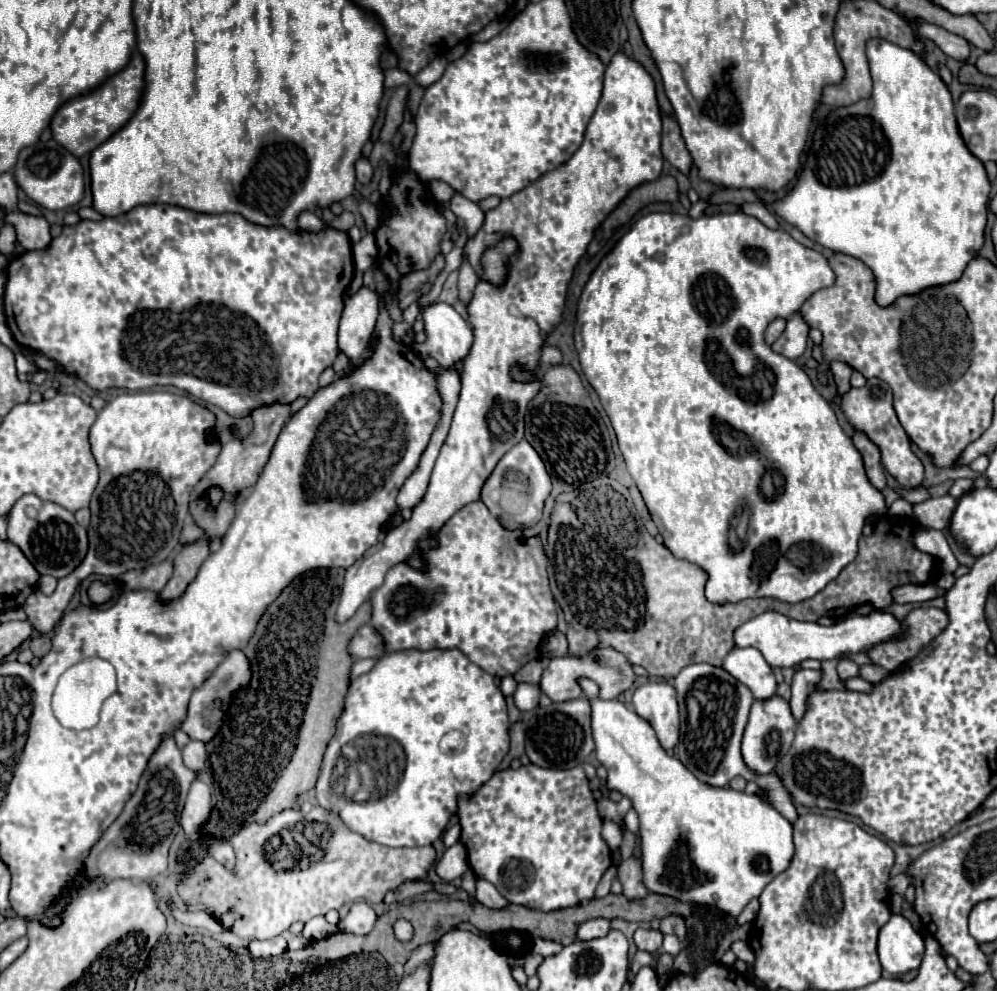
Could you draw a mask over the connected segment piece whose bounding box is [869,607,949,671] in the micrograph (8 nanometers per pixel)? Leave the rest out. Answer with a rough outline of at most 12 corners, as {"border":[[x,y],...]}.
{"border":[[935,607],[903,619],[903,639],[869,653],[873,663],[893,671],[917,657],[949,625]]}

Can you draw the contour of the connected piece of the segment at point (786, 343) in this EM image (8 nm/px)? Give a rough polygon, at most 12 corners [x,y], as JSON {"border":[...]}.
{"border":[[801,313],[787,319],[783,335],[771,349],[787,359],[805,353],[809,339]]}

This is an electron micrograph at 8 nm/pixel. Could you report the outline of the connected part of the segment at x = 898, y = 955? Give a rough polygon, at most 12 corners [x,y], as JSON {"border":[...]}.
{"border":[[903,915],[879,931],[877,953],[891,975],[917,969],[923,937]]}

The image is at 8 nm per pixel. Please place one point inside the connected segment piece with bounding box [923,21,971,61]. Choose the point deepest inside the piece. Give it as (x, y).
(953, 45)

